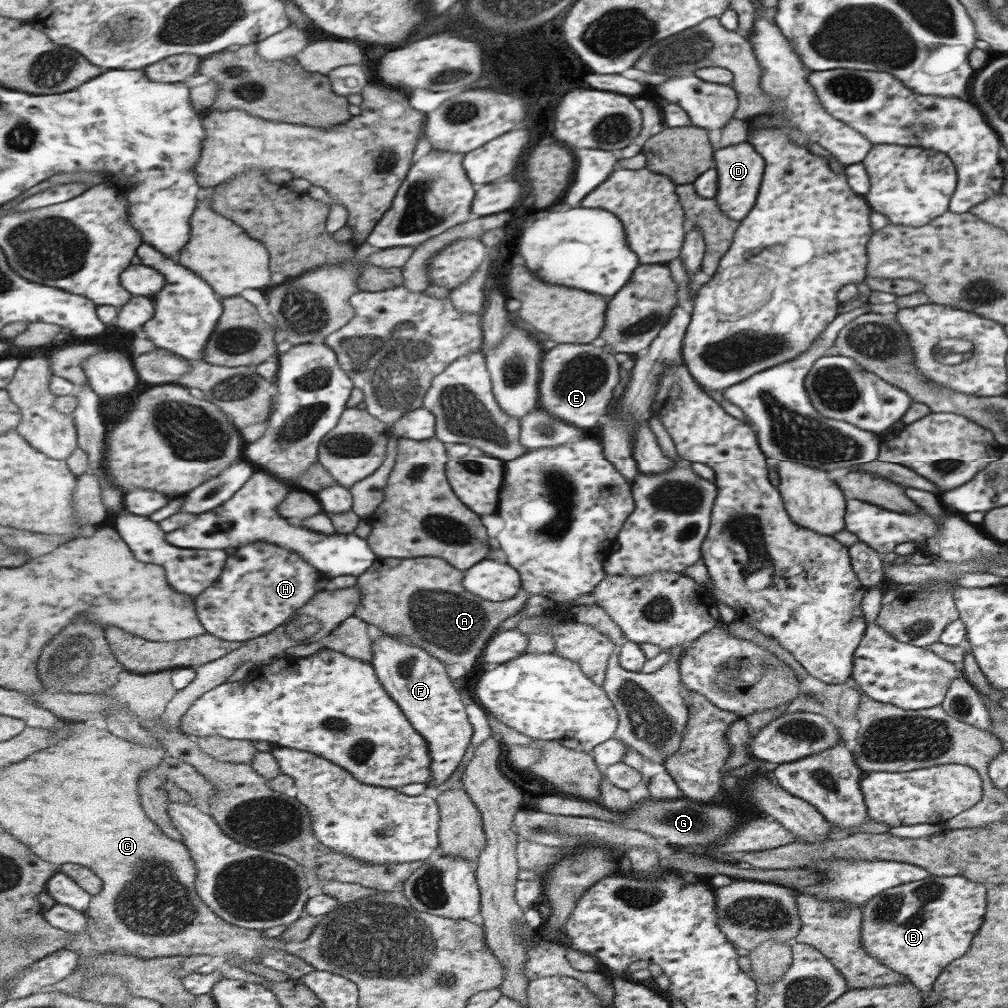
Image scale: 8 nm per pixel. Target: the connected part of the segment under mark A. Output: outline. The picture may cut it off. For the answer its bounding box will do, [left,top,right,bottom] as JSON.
[354,557,531,682]

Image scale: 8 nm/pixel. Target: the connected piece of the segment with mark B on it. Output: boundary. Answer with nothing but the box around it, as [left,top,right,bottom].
[860,874,986,998]

